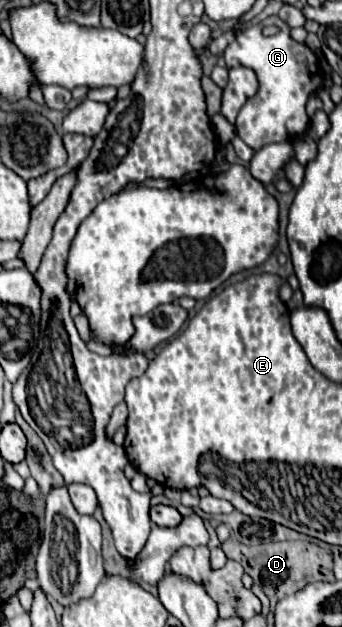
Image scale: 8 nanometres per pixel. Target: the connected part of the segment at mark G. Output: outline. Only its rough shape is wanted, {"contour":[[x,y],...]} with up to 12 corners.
{"contour":[[279,16],[235,36],[227,66],[259,90],[237,136],[259,150],[307,130],[323,86],[315,54]]}

